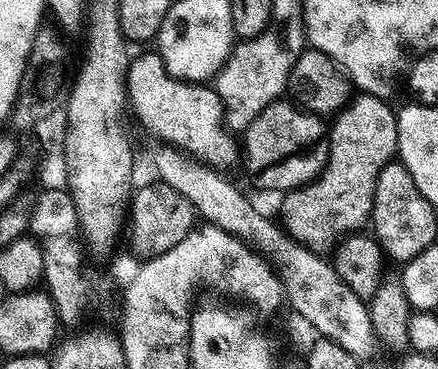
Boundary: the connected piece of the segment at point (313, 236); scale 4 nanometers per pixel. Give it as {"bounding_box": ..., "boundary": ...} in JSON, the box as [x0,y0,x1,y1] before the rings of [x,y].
{"bounding_box":[280,96,398,250],"boundary":[[[355,96],[333,118],[334,126],[329,126],[329,149],[322,172],[310,184],[292,189],[281,198],[280,224],[306,249],[333,250],[343,238],[357,234],[361,230],[358,228],[370,221],[376,179],[398,152],[398,119],[395,110],[386,105],[380,97]]]}

